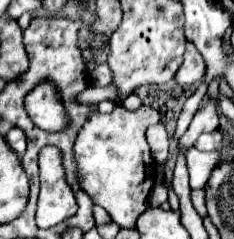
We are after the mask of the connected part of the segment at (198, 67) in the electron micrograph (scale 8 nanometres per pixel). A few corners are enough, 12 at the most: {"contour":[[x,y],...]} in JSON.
{"contour":[[188,42],[176,74],[180,86],[204,78],[204,58]]}

